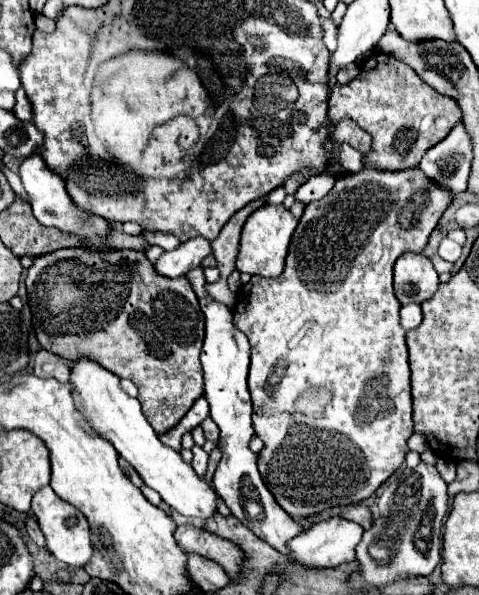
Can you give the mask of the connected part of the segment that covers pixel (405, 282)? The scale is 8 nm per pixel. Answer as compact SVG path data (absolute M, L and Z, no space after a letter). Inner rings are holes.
M404 252L394 264L394 292L400 304L422 304L438 288L438 274L428 256Z

